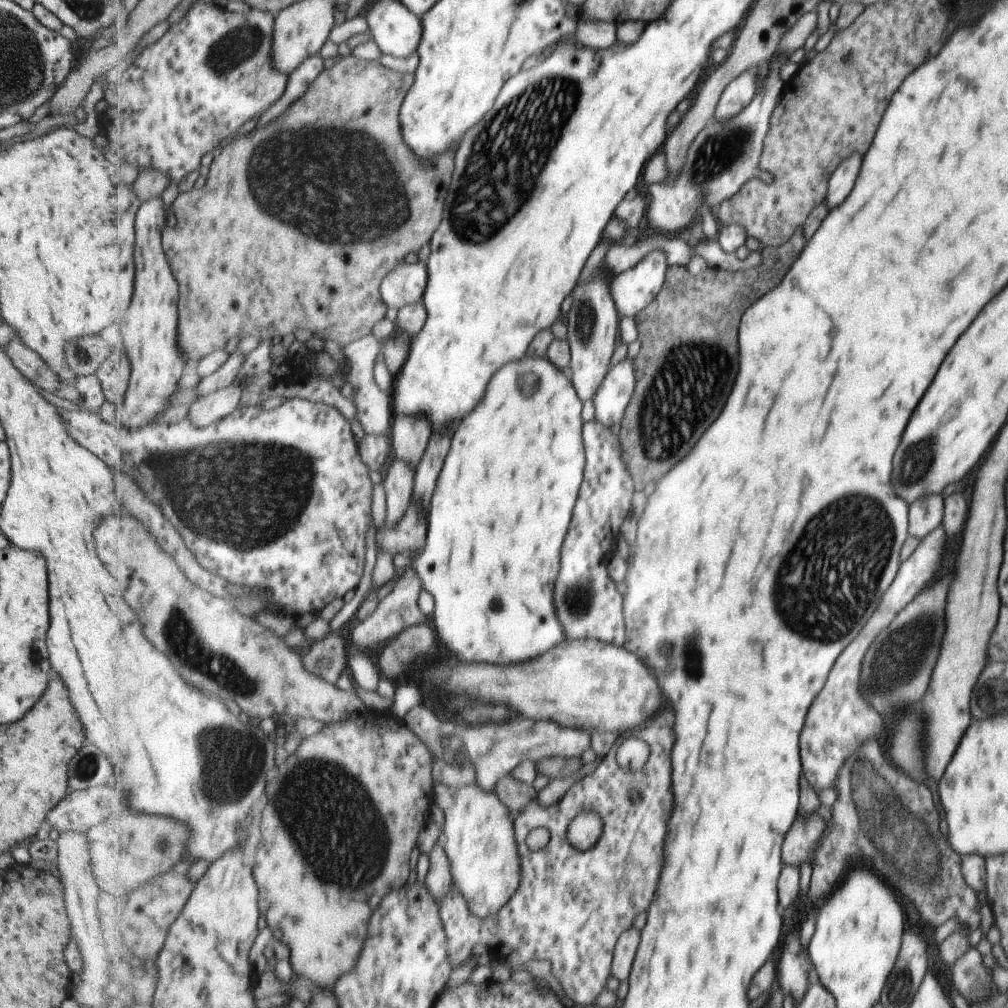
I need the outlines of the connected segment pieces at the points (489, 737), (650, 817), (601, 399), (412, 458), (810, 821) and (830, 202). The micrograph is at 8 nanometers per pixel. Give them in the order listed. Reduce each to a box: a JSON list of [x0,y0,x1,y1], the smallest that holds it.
[[459,720,591,791],[439,706,675,1007],[592,358,637,426],[391,414,434,469],[781,814,825,866],[825,151,863,210]]

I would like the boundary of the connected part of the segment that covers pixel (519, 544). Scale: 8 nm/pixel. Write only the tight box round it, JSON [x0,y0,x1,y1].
[410,356,586,664]

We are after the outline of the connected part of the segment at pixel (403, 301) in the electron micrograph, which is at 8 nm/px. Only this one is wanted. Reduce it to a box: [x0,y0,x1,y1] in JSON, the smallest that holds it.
[380,261,428,310]

